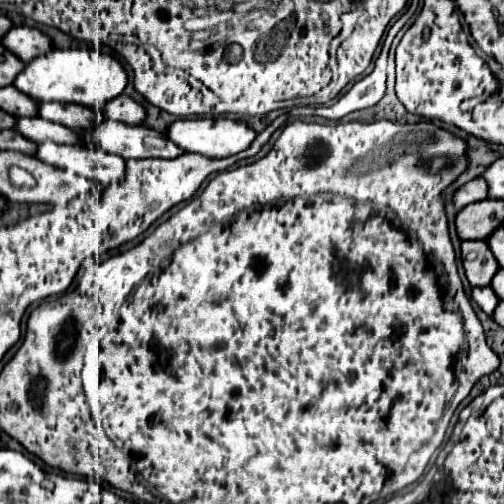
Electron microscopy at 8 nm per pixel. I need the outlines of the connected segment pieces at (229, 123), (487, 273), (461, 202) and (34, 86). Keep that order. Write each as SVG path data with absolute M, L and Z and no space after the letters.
M180 118L168 128L168 138L178 144L184 152L198 152L208 158L228 158L242 150L246 150L252 140L256 138L256 130L250 128L242 120L230 120L230 118Z
M484 240L462 242L462 264L472 286L488 286L500 268Z
M476 178L468 184L464 184L456 194L454 194L454 206L458 210L462 210L464 206L472 204L472 202L480 202L488 198L488 184L482 178Z
M70 48L70 50L52 50L46 56L34 58L14 80L14 86L36 102L74 102L84 106L104 108L106 102L120 96L128 84L128 72L124 66L108 54L102 54L92 48Z

